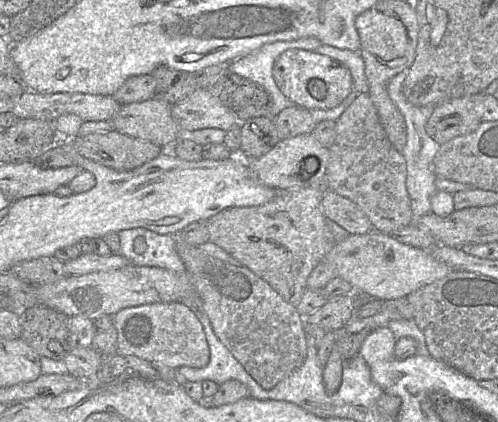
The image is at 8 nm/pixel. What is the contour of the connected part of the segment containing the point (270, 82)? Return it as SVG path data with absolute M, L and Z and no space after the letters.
M314 37L265 44L247 56L230 62L228 69L265 89L271 99L271 117L275 118L283 109L296 106L283 95L274 81L272 69L275 60L289 49L316 51L320 45L322 43Z

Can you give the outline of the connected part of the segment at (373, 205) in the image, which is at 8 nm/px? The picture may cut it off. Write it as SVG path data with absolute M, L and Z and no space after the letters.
M359 93L336 121L336 139L329 147L329 152L330 159L325 178L326 191L332 191L355 203L366 214L374 229L384 234L391 234L415 221L406 187L406 160L388 139L368 93Z

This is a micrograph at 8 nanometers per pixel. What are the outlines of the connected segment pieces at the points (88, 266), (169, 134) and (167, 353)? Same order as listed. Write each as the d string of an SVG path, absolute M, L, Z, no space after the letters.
M82 253L78 258L64 263L67 275L110 271L129 265L128 260L119 253L113 253L109 256L100 256L94 253Z
M157 99L124 104L113 116L114 130L162 148L176 141L181 130L171 115L172 105Z
M181 302L153 303L121 309L114 316L117 353L134 355L143 360L173 369L187 366L203 368L210 360L210 350L202 324Z

